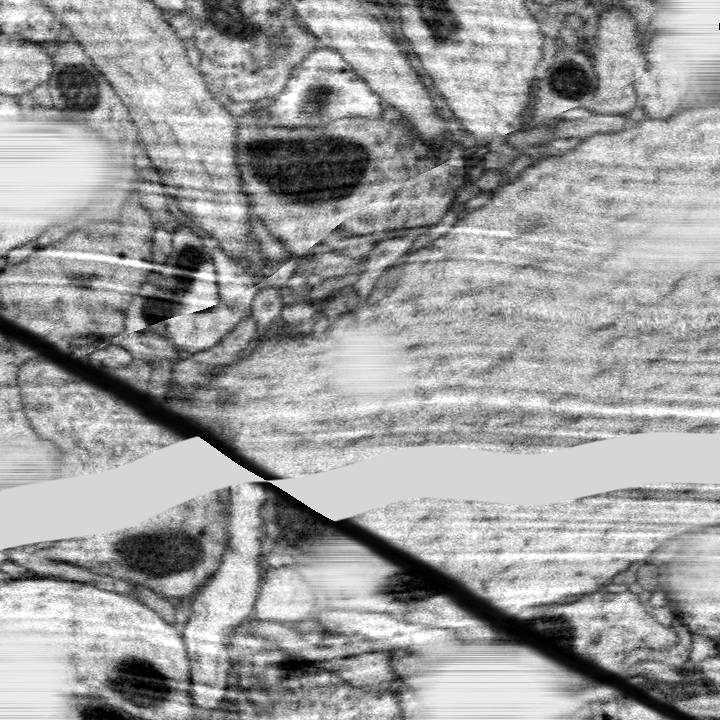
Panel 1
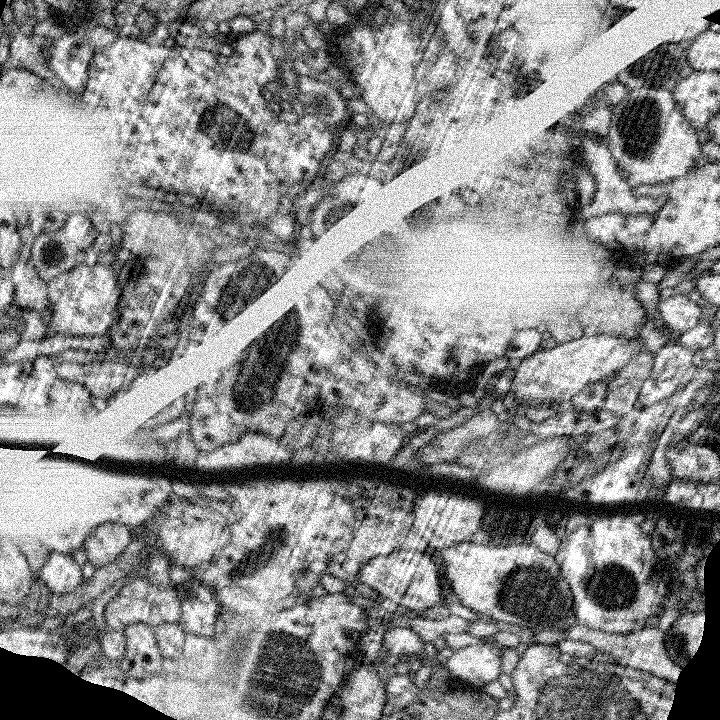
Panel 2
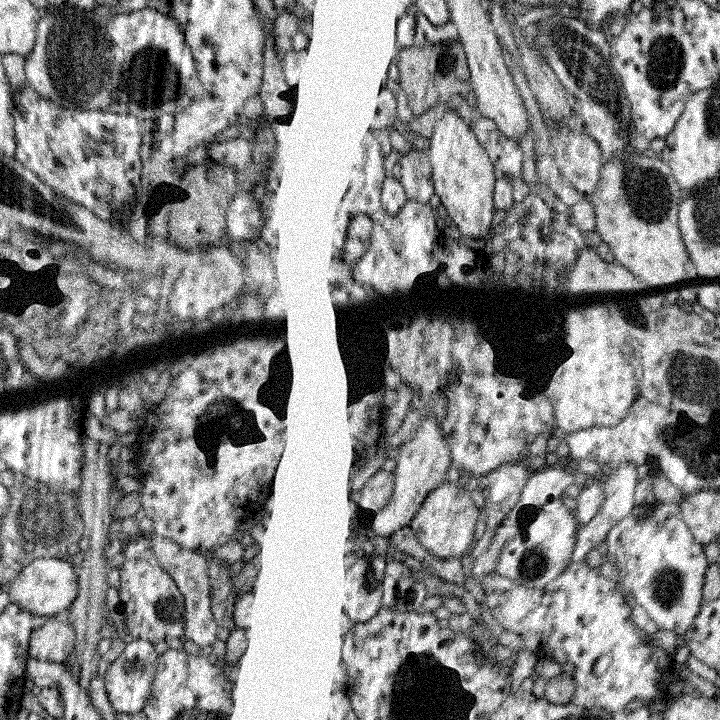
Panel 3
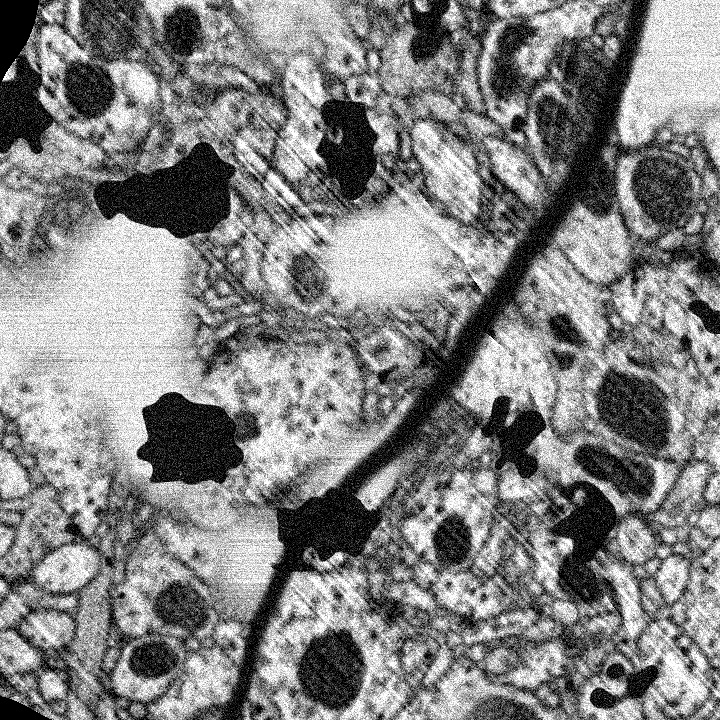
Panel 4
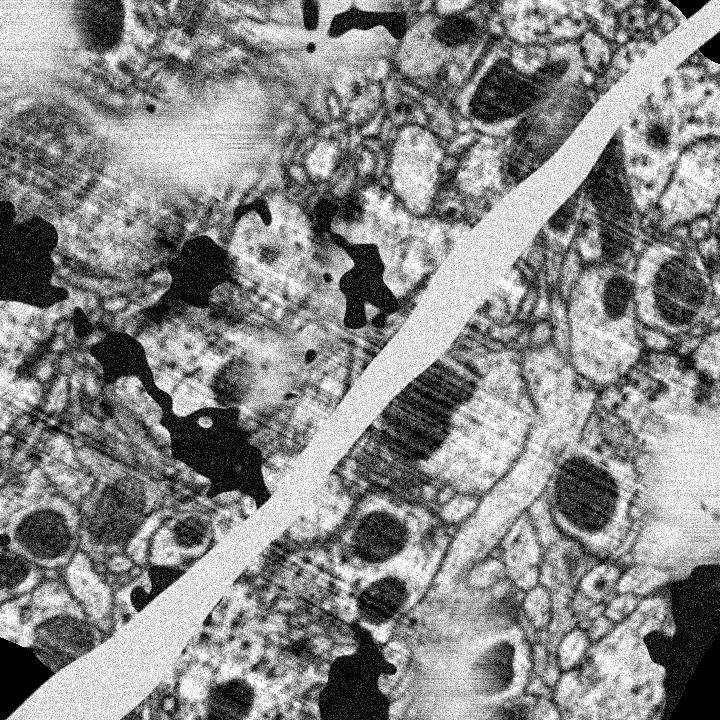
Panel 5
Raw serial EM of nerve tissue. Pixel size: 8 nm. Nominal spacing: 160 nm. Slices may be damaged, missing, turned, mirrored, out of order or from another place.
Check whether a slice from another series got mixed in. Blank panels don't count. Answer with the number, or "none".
1

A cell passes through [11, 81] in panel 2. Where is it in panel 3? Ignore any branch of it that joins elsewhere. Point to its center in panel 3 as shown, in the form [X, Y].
[189, 570]

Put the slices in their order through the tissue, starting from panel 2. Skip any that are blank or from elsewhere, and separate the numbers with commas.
2, 3, 4, 5

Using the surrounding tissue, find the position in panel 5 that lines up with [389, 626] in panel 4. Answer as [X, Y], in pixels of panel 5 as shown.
[294, 671]

